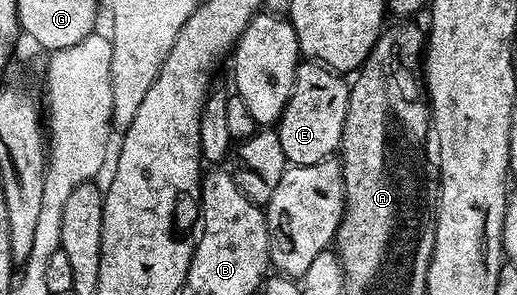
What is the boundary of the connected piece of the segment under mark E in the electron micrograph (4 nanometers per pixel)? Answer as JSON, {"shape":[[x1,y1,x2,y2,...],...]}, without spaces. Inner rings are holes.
{"shape":[[305,59,296,68,292,93,278,121,282,154,286,154,289,165,314,166,314,162,339,153,342,130,346,126,349,87,349,81,341,73,333,72,318,60]]}

